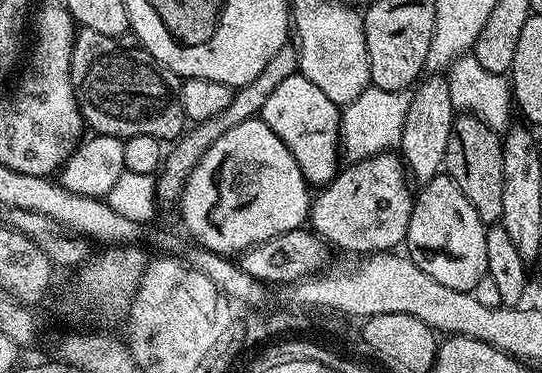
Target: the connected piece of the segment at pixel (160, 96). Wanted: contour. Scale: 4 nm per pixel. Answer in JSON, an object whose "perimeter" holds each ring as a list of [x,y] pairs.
{"perimeter":[[[86,28],[78,31],[69,73],[81,119],[102,136],[151,134],[156,140],[172,142],[187,128],[180,87],[169,85],[170,77],[146,48],[127,41]]]}

